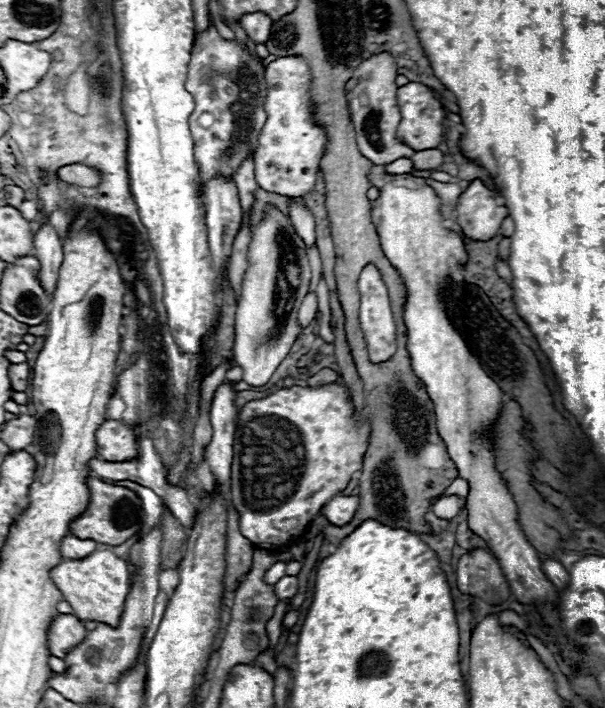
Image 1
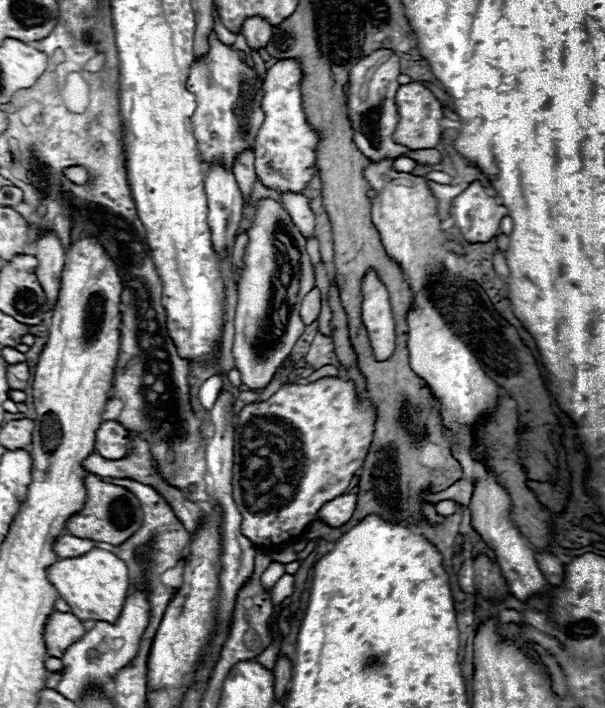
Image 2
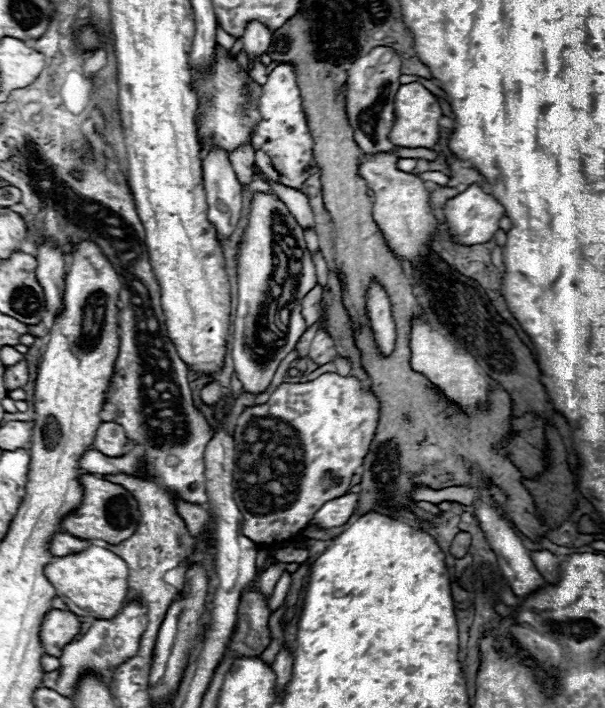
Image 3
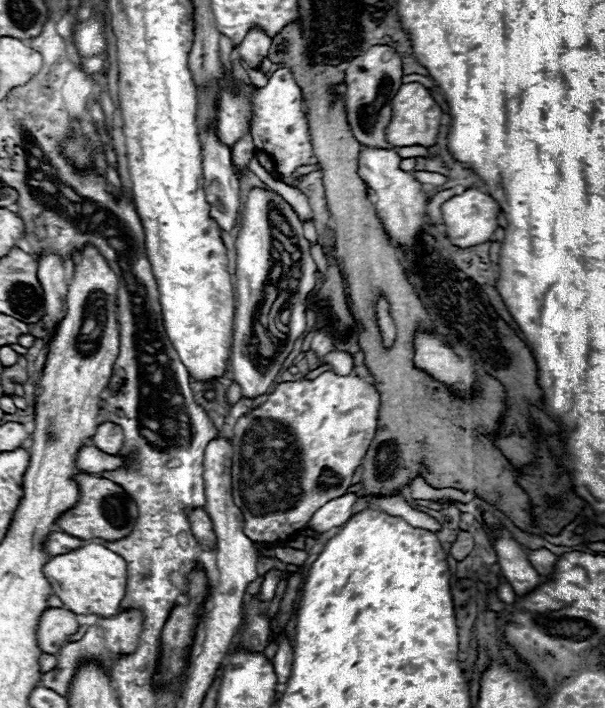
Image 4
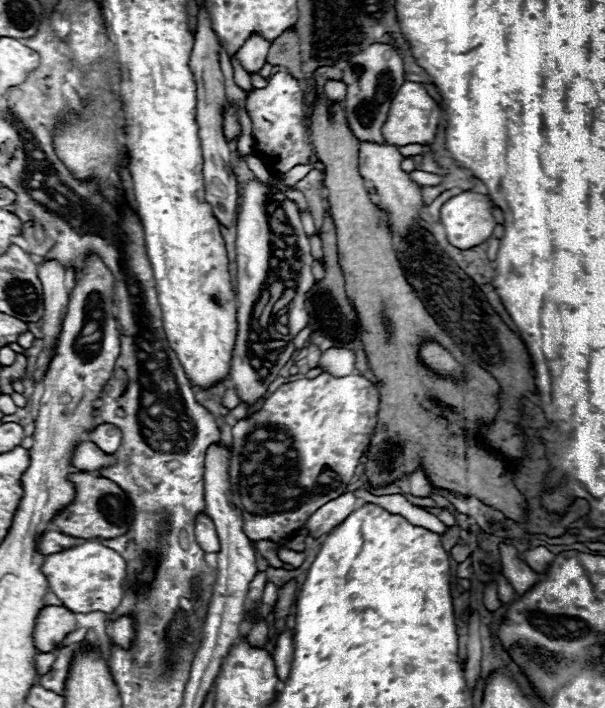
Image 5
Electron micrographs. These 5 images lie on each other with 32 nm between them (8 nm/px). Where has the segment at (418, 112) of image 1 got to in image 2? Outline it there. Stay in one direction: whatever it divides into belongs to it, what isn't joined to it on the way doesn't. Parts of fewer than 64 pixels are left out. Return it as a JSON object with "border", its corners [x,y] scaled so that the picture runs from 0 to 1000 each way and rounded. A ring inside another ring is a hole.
{"border":[[[678,116],[658,124],[655,130],[655,153],[658,153],[658,178],[651,181],[651,201],[664,203],[671,209],[691,212],[691,209],[717,209],[727,201],[727,189],[731,189],[731,150],[721,141],[721,136],[694,116]]]}

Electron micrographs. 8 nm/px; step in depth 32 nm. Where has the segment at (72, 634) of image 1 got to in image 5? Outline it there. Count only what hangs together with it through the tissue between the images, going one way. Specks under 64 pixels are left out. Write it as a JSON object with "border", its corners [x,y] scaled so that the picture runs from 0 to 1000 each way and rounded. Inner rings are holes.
{"border":[[[73,856],[56,881],[56,912],[66,921],[83,921],[89,910],[106,904],[109,895],[116,895],[126,887],[122,864],[116,864],[106,856]]]}

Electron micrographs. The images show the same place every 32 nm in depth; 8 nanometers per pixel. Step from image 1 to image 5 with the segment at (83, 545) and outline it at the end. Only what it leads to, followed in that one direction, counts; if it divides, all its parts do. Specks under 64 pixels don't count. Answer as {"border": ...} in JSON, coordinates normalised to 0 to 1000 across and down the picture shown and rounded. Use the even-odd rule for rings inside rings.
{"border":[[[76,749],[66,760],[63,760],[63,780],[69,782],[89,782],[89,780],[99,780],[102,774],[116,774],[116,768],[132,768],[136,763],[132,760],[122,760],[122,757],[109,757],[102,751],[93,751],[93,749]]]}

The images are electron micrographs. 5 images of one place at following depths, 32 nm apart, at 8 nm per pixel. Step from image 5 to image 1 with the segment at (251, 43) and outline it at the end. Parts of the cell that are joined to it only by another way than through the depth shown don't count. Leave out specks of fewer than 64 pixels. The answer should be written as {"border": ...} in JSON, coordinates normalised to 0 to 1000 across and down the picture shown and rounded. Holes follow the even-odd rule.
{"border":[[[430,17],[400,25],[400,40],[403,40],[407,51],[420,62],[443,59],[443,54],[446,54],[446,37],[450,37],[450,28],[443,23],[433,23]]]}

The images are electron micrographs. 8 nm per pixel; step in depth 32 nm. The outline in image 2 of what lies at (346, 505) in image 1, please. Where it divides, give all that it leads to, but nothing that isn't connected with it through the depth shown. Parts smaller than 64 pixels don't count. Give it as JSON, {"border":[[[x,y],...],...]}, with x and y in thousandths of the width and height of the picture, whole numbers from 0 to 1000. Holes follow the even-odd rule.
{"border":[[[588,698],[559,701],[559,703],[539,709],[539,712],[529,718],[526,726],[522,726],[522,732],[532,734],[536,740],[549,743],[549,746],[559,746],[559,743],[572,740],[572,737],[582,732],[582,726],[585,726],[585,720],[588,720],[588,712],[592,712],[592,701],[588,701]]]}

